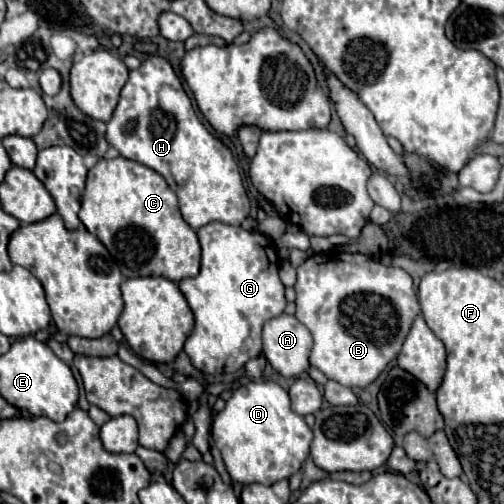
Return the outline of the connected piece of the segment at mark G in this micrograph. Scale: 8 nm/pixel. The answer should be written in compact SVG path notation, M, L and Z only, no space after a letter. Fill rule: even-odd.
M226 223L200 227L198 239L202 245L200 273L180 281L180 291L196 319L184 353L202 373L234 373L242 369L248 359L262 353L264 323L282 315L286 307L284 285L278 277L278 249L270 237Z

